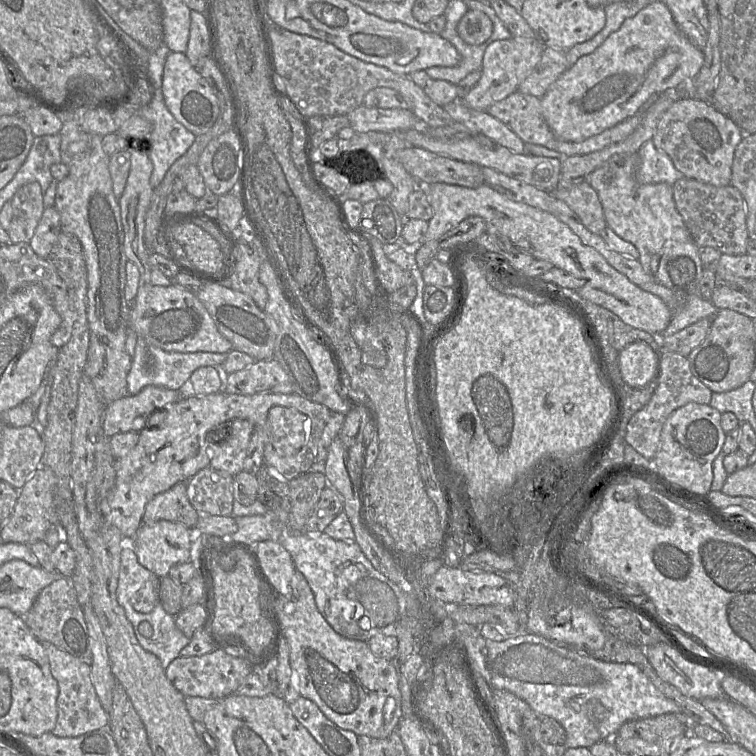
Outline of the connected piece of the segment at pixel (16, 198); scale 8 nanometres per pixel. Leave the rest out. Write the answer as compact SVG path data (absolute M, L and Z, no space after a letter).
M38 182L19 188L11 199L13 215L7 230L13 244L29 243L44 211L43 192Z

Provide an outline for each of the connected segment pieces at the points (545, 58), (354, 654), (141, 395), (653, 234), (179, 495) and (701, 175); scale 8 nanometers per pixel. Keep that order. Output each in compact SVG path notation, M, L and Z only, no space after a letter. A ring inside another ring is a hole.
M545 47L539 63L517 90L541 98L551 84L569 68L565 55L566 51Z
M299 572L291 580L290 596L282 595L276 588L271 588L273 612L282 638L285 637L290 647L290 664L298 675L298 689L301 696L312 700L323 714L338 727L350 730L357 736L386 738L397 729L403 717L399 672L392 659L377 657L370 650L367 641L346 638L338 634L319 612L314 594L306 579Z
M148 385L136 395L126 395L104 409L102 428L106 437L140 432L150 415L181 400L178 390Z
M637 152L614 155L601 166L591 172L587 181L597 192L602 204L606 225L621 239L632 243L639 252L639 262L645 272L652 276L655 282L670 289L678 298L678 307L686 303L690 296L699 295L699 282L704 272L700 258L699 247L694 242L682 216L676 209L673 199L673 185L667 183L641 184L636 180L640 166Z
M186 482L176 484L149 501L144 511L143 524L160 520L179 522L191 530L195 528L199 513L188 500Z
M682 97L676 100L662 115L652 140L657 149L670 157L674 167L685 176L684 178L722 187L731 185L734 154L743 136L744 133L739 126L708 101Z

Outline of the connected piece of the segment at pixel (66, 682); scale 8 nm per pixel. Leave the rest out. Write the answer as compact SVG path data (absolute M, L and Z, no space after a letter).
M41 641L47 654L50 671L59 687L57 721L51 731L57 737L78 737L88 732L108 728L110 716L102 707L91 681L91 666L50 642Z

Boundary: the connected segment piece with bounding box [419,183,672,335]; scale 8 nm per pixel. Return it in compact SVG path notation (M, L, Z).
M446 183L419 186L424 187L433 209L433 216L428 220L428 230L422 237L422 243L439 238L467 217L480 216L485 220L486 232L496 239L500 248L508 252L530 254L535 260L549 261L554 267L578 279L584 279L585 285L576 290L578 294L612 311L624 323L651 335L660 335L668 327L672 312L658 296L633 284L594 248L583 244L565 223L552 214L513 201L485 183L477 188Z

